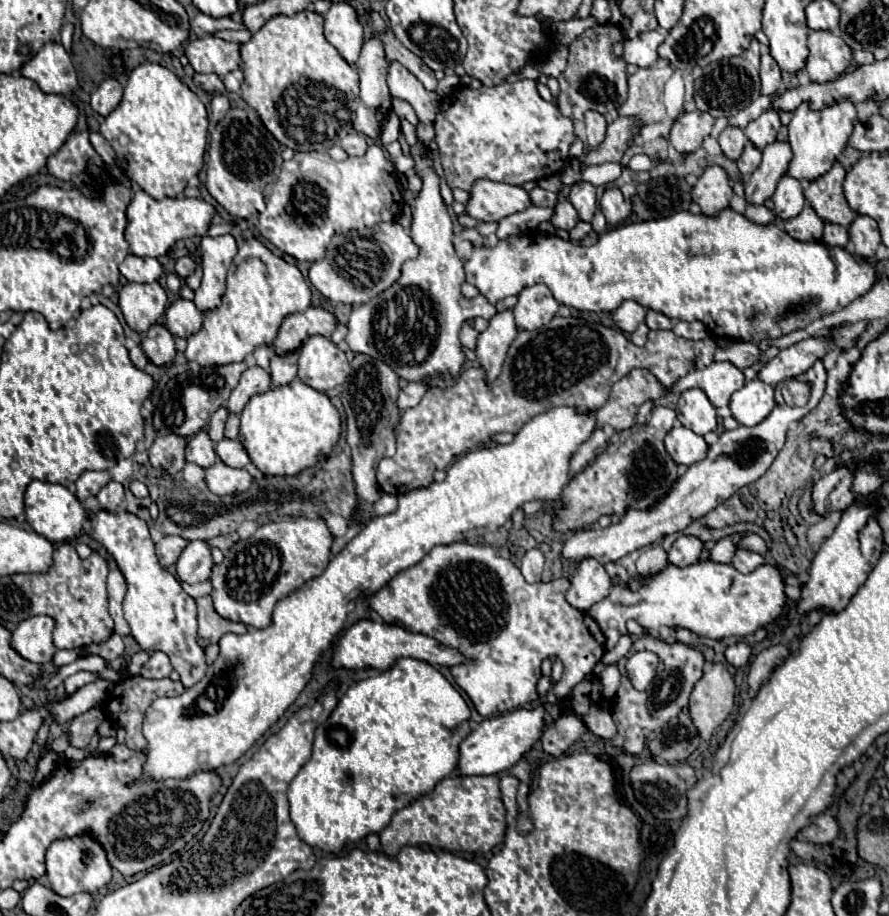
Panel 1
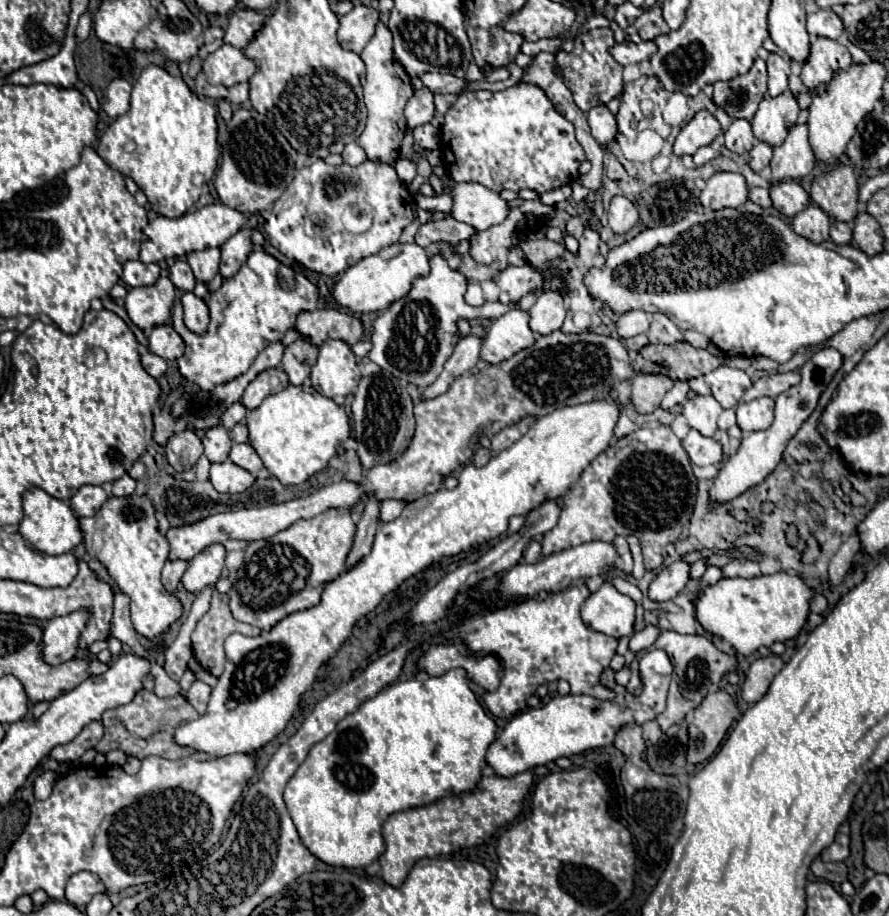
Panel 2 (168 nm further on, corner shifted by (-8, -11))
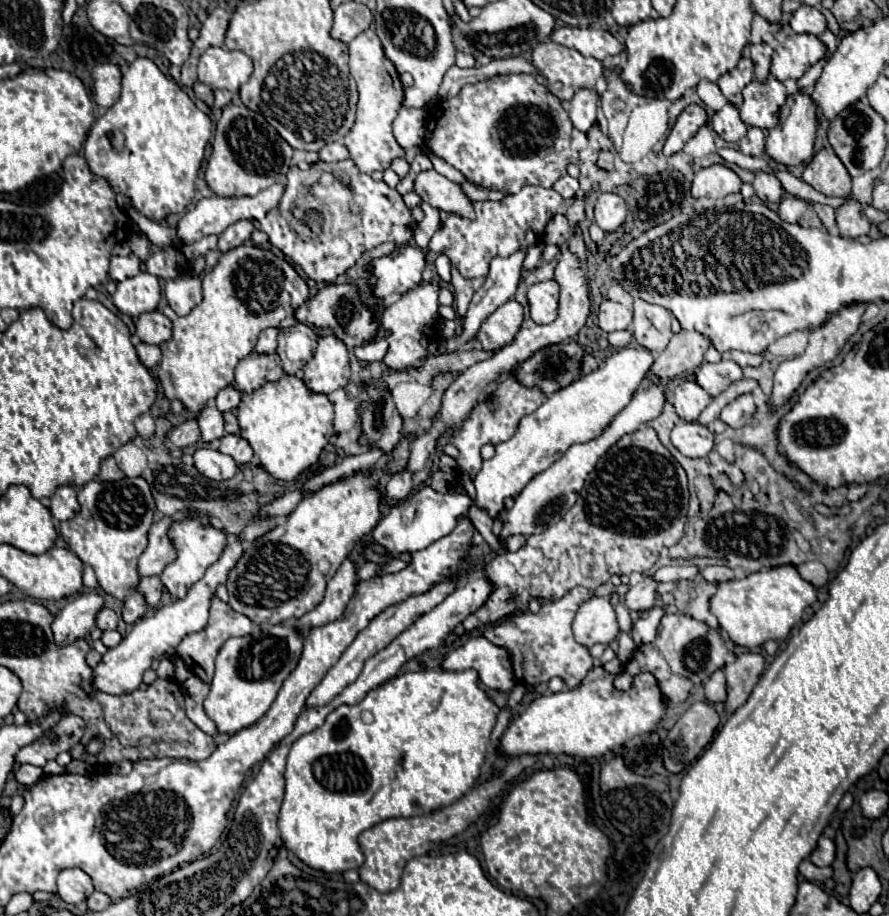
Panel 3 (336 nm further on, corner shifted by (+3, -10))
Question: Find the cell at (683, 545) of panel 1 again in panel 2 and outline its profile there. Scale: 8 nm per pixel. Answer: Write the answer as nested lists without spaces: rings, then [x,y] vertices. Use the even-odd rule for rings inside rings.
[[[675,562],[661,570],[655,580],[649,584],[649,598],[653,602],[667,602],[675,598],[689,582],[689,564]]]

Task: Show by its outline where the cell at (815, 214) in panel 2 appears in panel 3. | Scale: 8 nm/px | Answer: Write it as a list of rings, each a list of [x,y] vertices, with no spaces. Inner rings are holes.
[[[790,195],[784,197],[780,203],[780,209],[778,209],[778,215],[782,221],[796,223],[800,227],[816,227],[816,229],[822,227],[818,215],[814,213],[812,203],[798,199],[798,197],[790,197]]]

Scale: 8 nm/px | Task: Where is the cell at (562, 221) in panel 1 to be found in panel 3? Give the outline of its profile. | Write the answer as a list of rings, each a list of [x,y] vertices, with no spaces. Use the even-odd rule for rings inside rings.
[[[554,215],[554,219],[550,219],[546,233],[544,233],[544,243],[554,243],[554,245],[562,245],[572,237],[572,227],[568,223],[568,219],[564,215]]]

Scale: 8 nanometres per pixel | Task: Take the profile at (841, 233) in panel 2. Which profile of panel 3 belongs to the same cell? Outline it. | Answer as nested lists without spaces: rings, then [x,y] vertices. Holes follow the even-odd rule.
[[[814,203],[814,211],[818,213],[818,217],[820,217],[820,221],[822,221],[822,225],[824,225],[826,229],[832,229],[832,227],[836,225],[836,211],[834,211],[832,207]]]

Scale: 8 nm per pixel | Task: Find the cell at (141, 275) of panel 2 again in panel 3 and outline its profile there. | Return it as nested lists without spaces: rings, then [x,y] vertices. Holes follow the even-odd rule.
[[[136,255],[128,257],[112,257],[110,259],[110,279],[112,281],[124,281],[130,277],[136,277],[140,273],[140,259]]]

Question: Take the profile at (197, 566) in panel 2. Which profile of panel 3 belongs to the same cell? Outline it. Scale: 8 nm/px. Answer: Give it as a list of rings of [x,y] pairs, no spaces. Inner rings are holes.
[[[188,513],[186,519],[182,521],[176,521],[172,527],[170,527],[170,539],[178,551],[178,557],[176,561],[172,561],[164,573],[160,575],[164,587],[170,591],[170,595],[174,599],[184,599],[188,589],[198,581],[202,579],[202,575],[206,573],[206,569],[210,565],[214,565],[220,557],[220,553],[224,551],[226,547],[226,533],[214,529],[208,521],[208,517],[202,517],[198,513]]]

